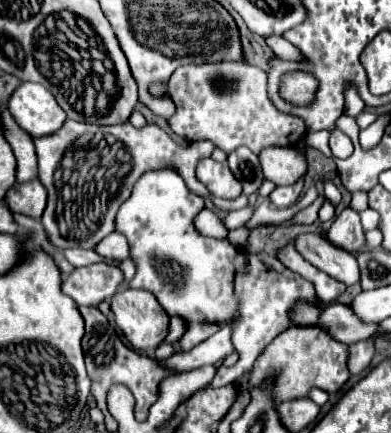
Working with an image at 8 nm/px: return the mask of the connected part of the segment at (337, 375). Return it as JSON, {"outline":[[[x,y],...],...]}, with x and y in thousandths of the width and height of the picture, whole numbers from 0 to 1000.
{"outline":[[[744,753],[662,818],[637,864],[632,901],[673,896],[693,910],[703,933],[719,933],[729,924],[780,919],[795,896],[821,896],[841,910],[862,905],[893,878],[893,868],[887,794],[852,785],[816,753]]]}

